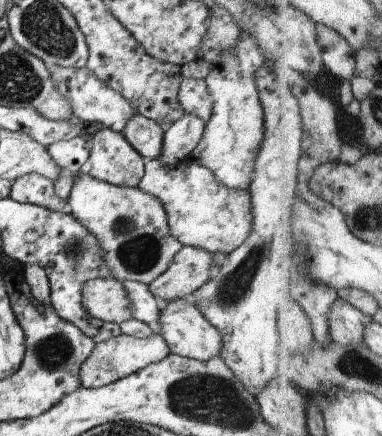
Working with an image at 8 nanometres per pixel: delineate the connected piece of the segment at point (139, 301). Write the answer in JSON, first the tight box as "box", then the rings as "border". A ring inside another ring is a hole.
{"box":[121,280,161,333],"border":[[[124,280],[121,284],[124,284],[124,288],[128,290],[128,300],[132,302],[132,308],[136,310],[134,316],[138,320],[148,322],[146,324],[153,333],[160,332],[160,328],[158,328],[158,316],[160,316],[161,305],[148,292],[148,285],[145,286],[144,284],[140,284],[140,282],[130,280]],[[144,310],[146,310],[146,314],[142,314]]]}

